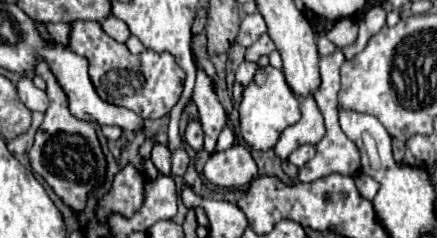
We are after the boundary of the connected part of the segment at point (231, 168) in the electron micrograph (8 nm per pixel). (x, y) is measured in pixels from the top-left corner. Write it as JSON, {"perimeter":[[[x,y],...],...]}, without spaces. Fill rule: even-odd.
{"perimeter":[[[230,146],[204,164],[204,178],[220,188],[240,188],[252,182],[256,174],[256,162],[244,146]]]}

